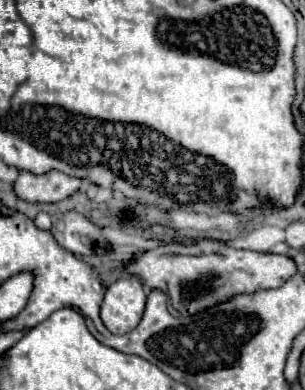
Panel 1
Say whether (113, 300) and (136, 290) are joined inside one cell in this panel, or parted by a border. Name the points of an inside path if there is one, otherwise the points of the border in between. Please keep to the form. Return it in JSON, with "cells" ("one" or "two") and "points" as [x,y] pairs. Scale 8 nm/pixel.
{"cells":"one","points":[[123,311],[134,307]]}

